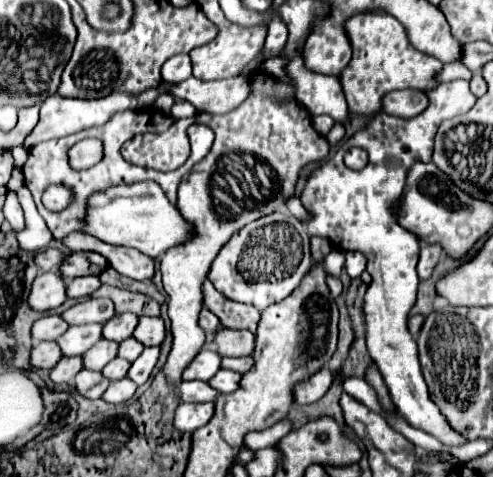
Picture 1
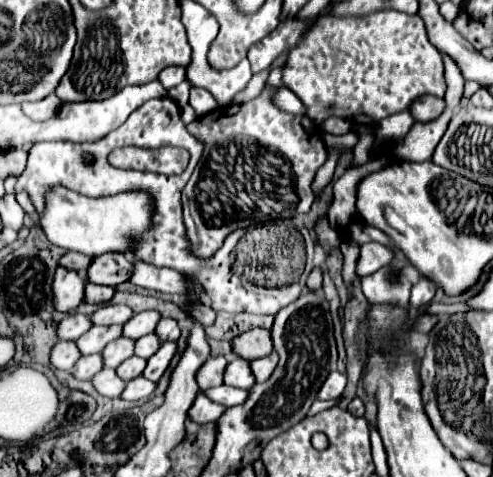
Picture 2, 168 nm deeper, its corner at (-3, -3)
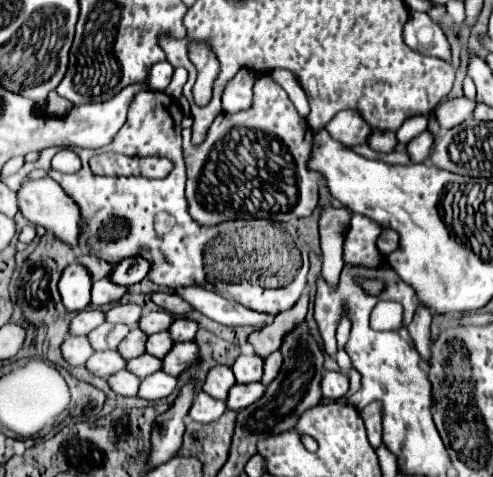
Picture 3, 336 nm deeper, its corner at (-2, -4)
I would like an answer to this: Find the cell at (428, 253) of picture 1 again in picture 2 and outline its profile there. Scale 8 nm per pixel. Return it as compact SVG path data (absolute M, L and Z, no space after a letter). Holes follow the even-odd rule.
M419 279L419 283L413 285L413 289L411 289L409 305L415 307L415 309L419 309L423 305L429 305L435 291L437 291L437 287L433 287L433 283L429 283L429 279Z

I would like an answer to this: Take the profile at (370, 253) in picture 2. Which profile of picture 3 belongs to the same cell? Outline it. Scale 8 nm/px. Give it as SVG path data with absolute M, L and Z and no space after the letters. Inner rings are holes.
M384 230L384 232L378 236L376 246L378 246L378 250L380 250L382 256L392 254L392 252L398 248L398 234L392 232L392 230Z

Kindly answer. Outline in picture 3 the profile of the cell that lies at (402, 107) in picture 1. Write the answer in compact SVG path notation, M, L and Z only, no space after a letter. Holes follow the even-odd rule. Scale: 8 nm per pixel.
M456 98L456 100L446 100L442 104L438 104L434 116L440 122L442 130L448 130L460 122L464 122L466 118L470 118L474 112L474 102L468 98Z

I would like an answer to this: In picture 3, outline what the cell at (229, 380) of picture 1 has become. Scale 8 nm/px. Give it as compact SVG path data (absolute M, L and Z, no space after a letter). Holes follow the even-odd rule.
M256 354L238 356L238 360L232 366L234 376L236 376L236 382L238 384L258 382L262 378L262 366L264 366L264 360L260 356L256 356Z

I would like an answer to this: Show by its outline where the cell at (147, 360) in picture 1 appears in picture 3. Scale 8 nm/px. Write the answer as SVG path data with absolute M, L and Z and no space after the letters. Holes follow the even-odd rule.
M176 342L172 346L172 352L168 352L168 356L162 358L162 372L178 376L184 368L188 368L196 360L198 360L198 346L194 342Z

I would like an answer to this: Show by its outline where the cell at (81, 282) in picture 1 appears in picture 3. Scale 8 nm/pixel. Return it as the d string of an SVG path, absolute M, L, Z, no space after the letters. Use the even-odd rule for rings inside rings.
M108 278L98 280L92 284L92 304L94 306L108 306L118 304L118 300L124 296L126 288L112 284Z

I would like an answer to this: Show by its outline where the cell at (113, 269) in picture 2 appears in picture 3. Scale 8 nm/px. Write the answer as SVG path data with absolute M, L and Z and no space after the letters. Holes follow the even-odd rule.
M124 258L120 260L120 264L112 268L110 280L120 286L132 286L144 280L148 270L150 270L150 264L144 258Z

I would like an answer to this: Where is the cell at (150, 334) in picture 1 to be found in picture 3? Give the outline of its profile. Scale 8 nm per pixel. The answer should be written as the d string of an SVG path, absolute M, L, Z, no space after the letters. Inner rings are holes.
M176 318L170 324L170 328L168 328L168 332L170 332L170 336L172 336L174 342L192 340L194 334L196 334L196 330L198 330L198 324L194 320L188 320L188 318Z

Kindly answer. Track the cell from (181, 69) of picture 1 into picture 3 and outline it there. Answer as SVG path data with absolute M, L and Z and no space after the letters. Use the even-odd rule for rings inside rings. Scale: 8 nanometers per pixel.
M158 62L152 66L150 70L150 76L148 76L148 86L150 90L156 90L156 92L164 92L172 80L172 74L174 74L174 66L170 62Z

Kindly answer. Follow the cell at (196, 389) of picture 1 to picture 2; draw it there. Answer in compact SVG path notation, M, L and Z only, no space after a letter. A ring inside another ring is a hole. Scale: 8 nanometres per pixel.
M221 385L221 387L213 387L213 391L205 391L205 395L209 395L209 399L217 401L219 405L235 407L235 405L241 405L249 397L249 389L237 389L237 387Z

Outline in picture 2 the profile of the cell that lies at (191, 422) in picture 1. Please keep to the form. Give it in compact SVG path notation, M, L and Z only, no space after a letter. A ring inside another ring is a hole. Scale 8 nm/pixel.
M203 391L197 395L193 407L189 409L189 417L195 423L209 423L209 421L217 421L223 415L225 407L221 407L219 403L211 401Z

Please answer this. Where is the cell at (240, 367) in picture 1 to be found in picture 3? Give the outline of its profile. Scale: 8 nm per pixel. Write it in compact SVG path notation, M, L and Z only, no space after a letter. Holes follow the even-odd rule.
M280 352L270 354L270 356L264 360L264 376L262 376L260 382L262 382L262 384L270 384L270 382L276 378L276 374L278 374L280 364L282 364L282 356L280 356Z

